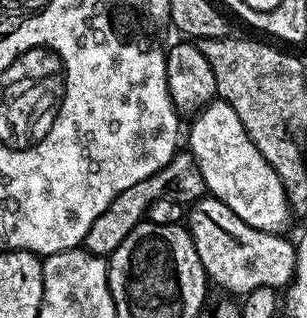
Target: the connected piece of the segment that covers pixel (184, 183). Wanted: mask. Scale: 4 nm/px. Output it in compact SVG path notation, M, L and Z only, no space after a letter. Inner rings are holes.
M177 151L172 160L166 162L166 166L162 166L154 174L150 174L150 178L142 178L142 182L134 182L134 186L122 190L122 194L118 194L118 198L114 198L110 202L110 206L106 206L106 210L102 210L102 214L98 214L98 218L94 218L90 230L86 230L83 247L96 256L107 258L112 255L114 250L118 250L118 246L124 241L126 234L130 234L130 230L134 230L134 226L141 224L147 217L148 207L158 198L169 196L174 202L190 206L195 200L205 195L205 192L202 172L198 170L198 162L192 156L191 151Z

